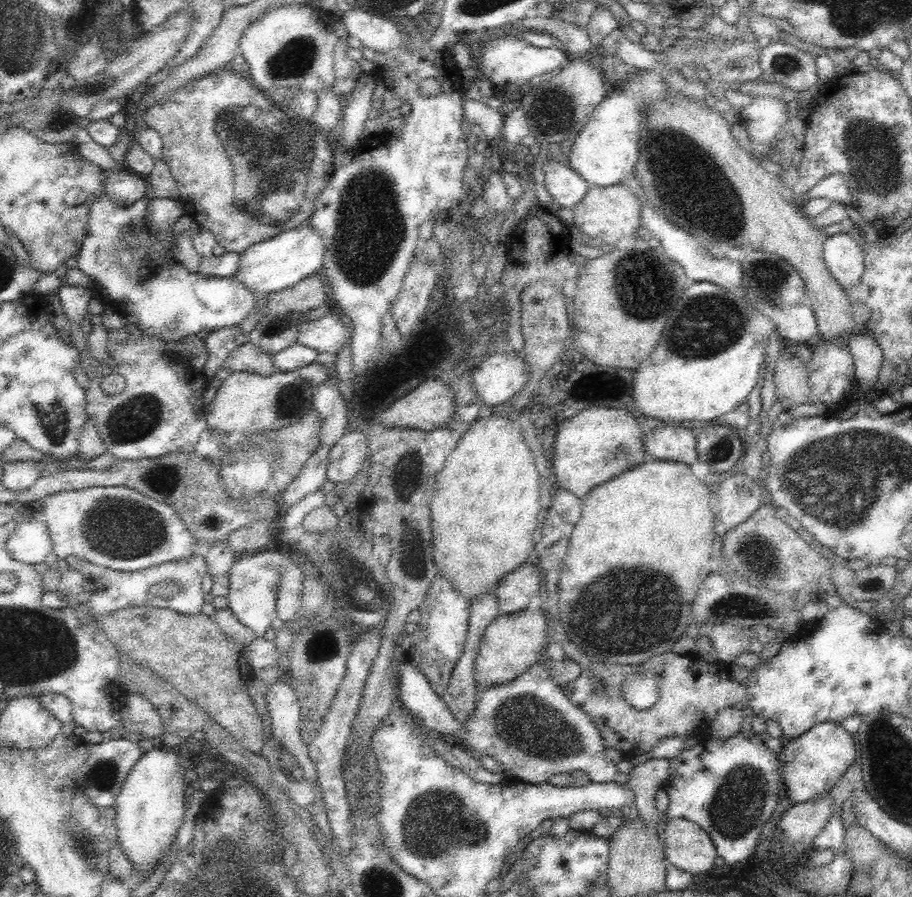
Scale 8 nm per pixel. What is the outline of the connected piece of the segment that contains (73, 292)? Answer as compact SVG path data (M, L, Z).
M63 284L58 288L57 295L61 300L63 312L70 325L79 327L82 319L88 316L86 309L90 299L94 297L93 289Z

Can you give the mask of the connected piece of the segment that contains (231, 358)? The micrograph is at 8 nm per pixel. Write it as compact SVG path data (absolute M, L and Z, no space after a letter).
M251 342L232 350L226 357L223 367L232 372L252 372L262 376L271 376L276 372L273 355Z

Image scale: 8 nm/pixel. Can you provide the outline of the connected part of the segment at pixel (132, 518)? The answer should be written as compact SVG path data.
M92 486L82 490L58 490L35 506L35 518L47 525L52 552L58 560L80 557L98 566L117 571L141 571L164 562L182 560L195 554L196 539L178 514L165 502L148 498L127 486Z

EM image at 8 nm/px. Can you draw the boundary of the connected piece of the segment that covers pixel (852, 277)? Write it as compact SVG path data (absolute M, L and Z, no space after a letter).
M837 233L826 239L823 259L838 281L847 291L862 278L864 272L864 251L848 233Z

